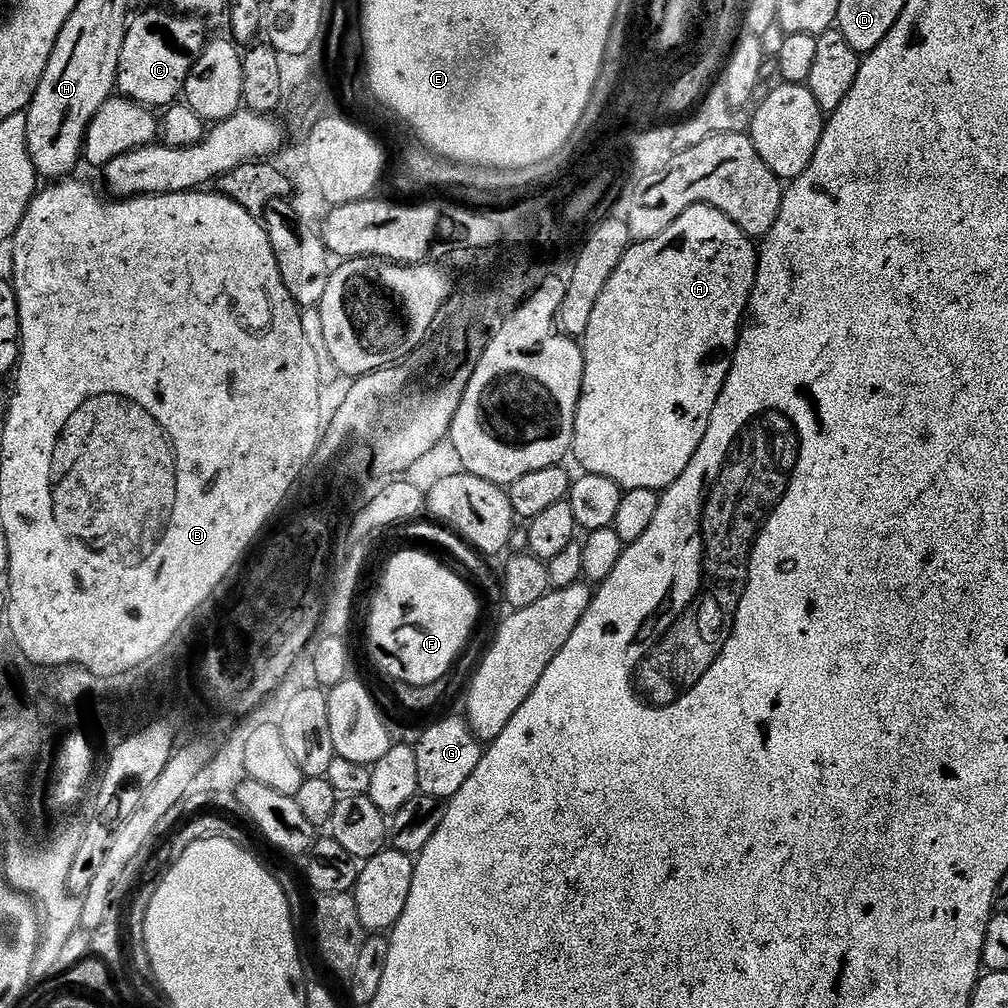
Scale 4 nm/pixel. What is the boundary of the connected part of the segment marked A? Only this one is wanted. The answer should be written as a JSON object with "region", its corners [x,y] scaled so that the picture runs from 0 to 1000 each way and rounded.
{"region":[[[689,202],[685,204],[685,208],[681,208],[676,214],[669,219],[663,227],[657,232],[653,232],[644,238],[637,238],[628,241],[621,248],[621,252],[613,260],[613,264],[609,268],[609,272],[605,272],[605,280],[601,280],[601,284],[597,288],[597,292],[593,295],[593,301],[589,303],[589,312],[585,312],[585,323],[581,323],[577,334],[577,344],[579,347],[579,374],[577,375],[577,387],[575,388],[575,398],[571,404],[571,414],[569,415],[569,435],[565,445],[566,451],[571,451],[571,456],[576,460],[578,467],[582,470],[593,470],[597,474],[605,474],[605,478],[609,478],[617,486],[645,486],[646,488],[655,488],[661,485],[672,476],[677,470],[677,466],[681,466],[681,462],[685,462],[685,454],[688,454],[688,450],[692,446],[692,442],[696,442],[696,435],[700,435],[700,423],[704,423],[704,411],[708,411],[708,399],[712,399],[712,391],[716,391],[720,375],[724,371],[724,363],[726,362],[726,353],[730,350],[730,340],[736,328],[736,322],[740,316],[742,309],[742,297],[746,294],[746,285],[750,279],[750,259],[752,257],[752,246],[748,241],[747,235],[741,234],[733,224],[724,216],[720,216],[720,212],[716,212],[716,208],[705,206],[702,202]]]}

